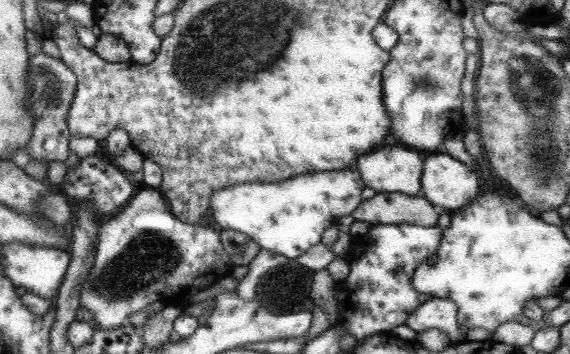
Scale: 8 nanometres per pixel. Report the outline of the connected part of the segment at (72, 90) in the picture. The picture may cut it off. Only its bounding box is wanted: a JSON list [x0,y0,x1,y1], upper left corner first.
[21,52,76,163]

